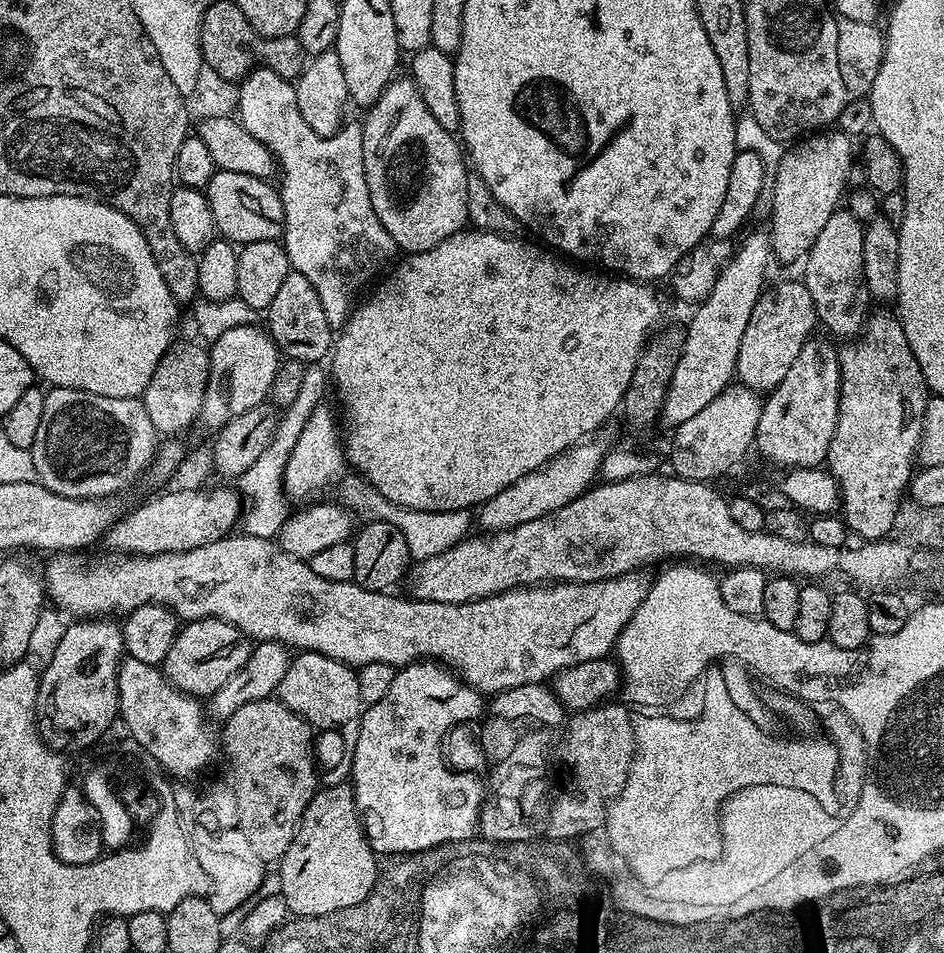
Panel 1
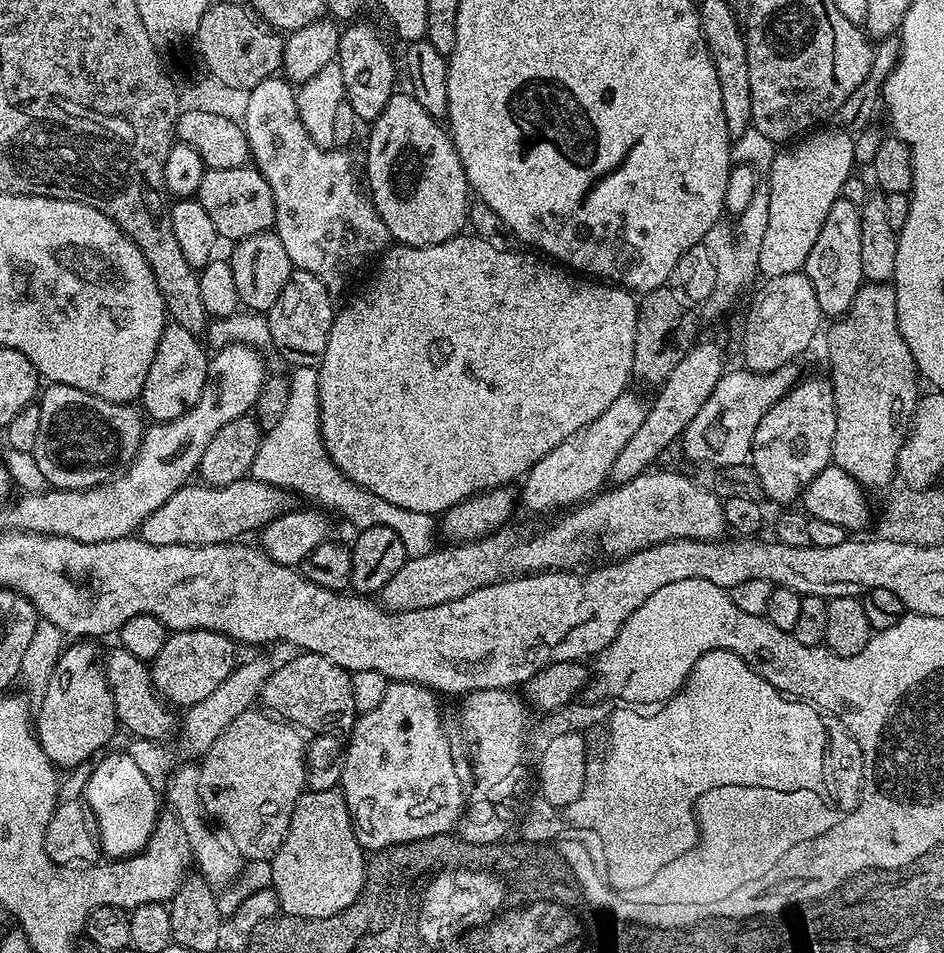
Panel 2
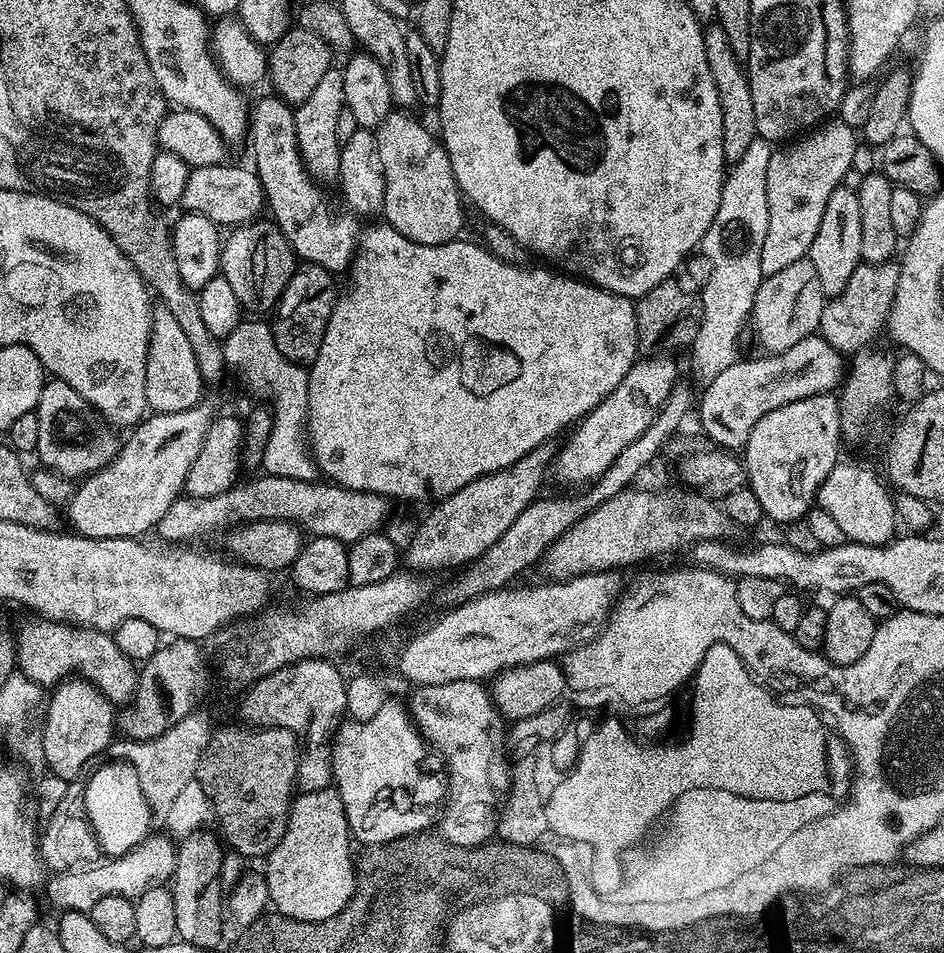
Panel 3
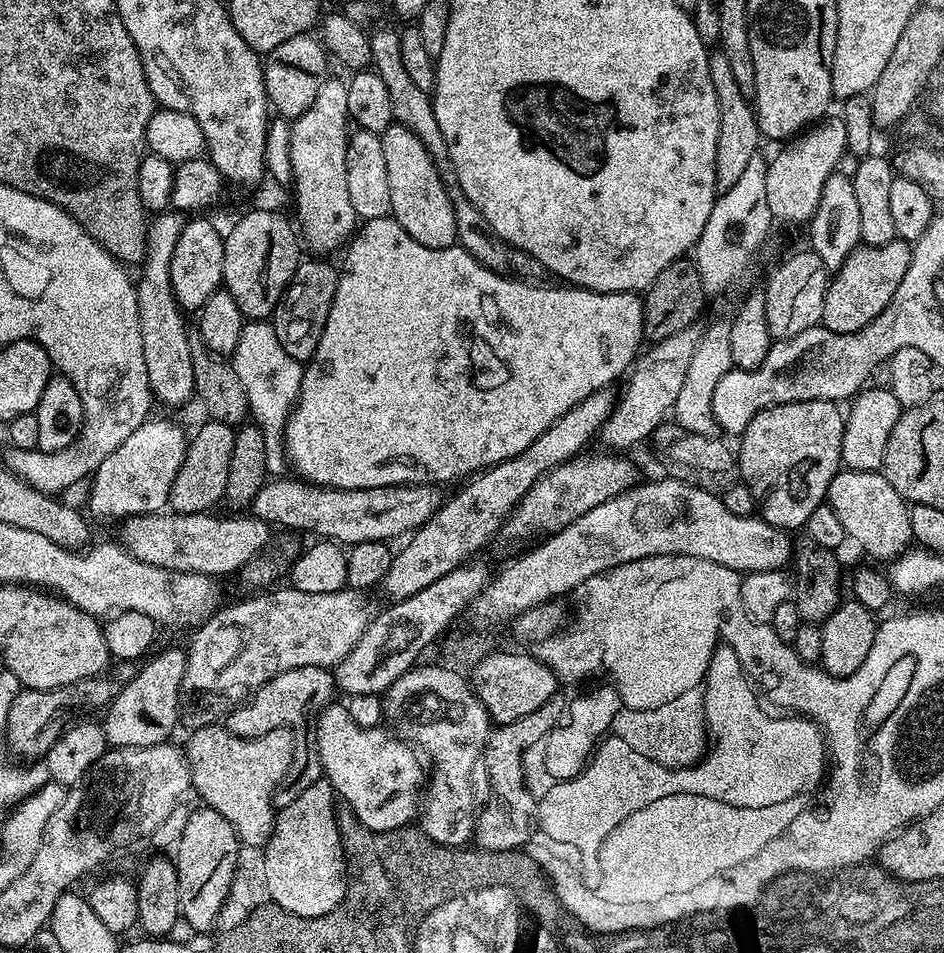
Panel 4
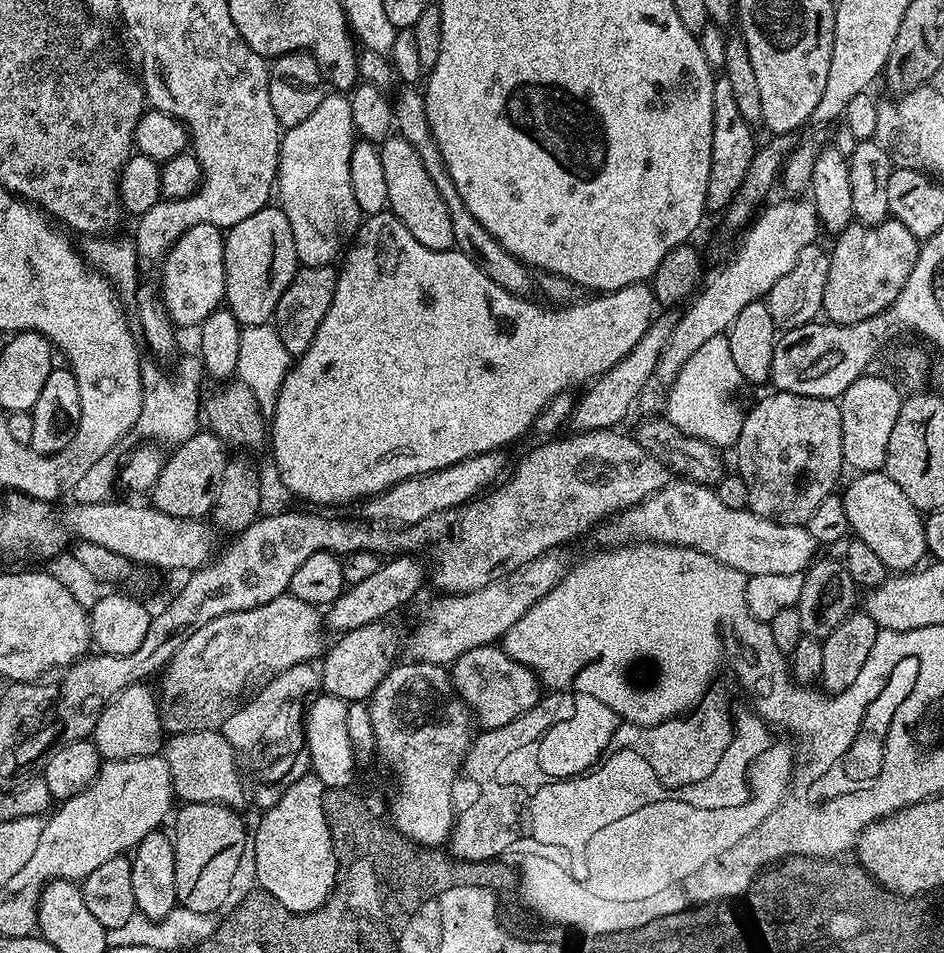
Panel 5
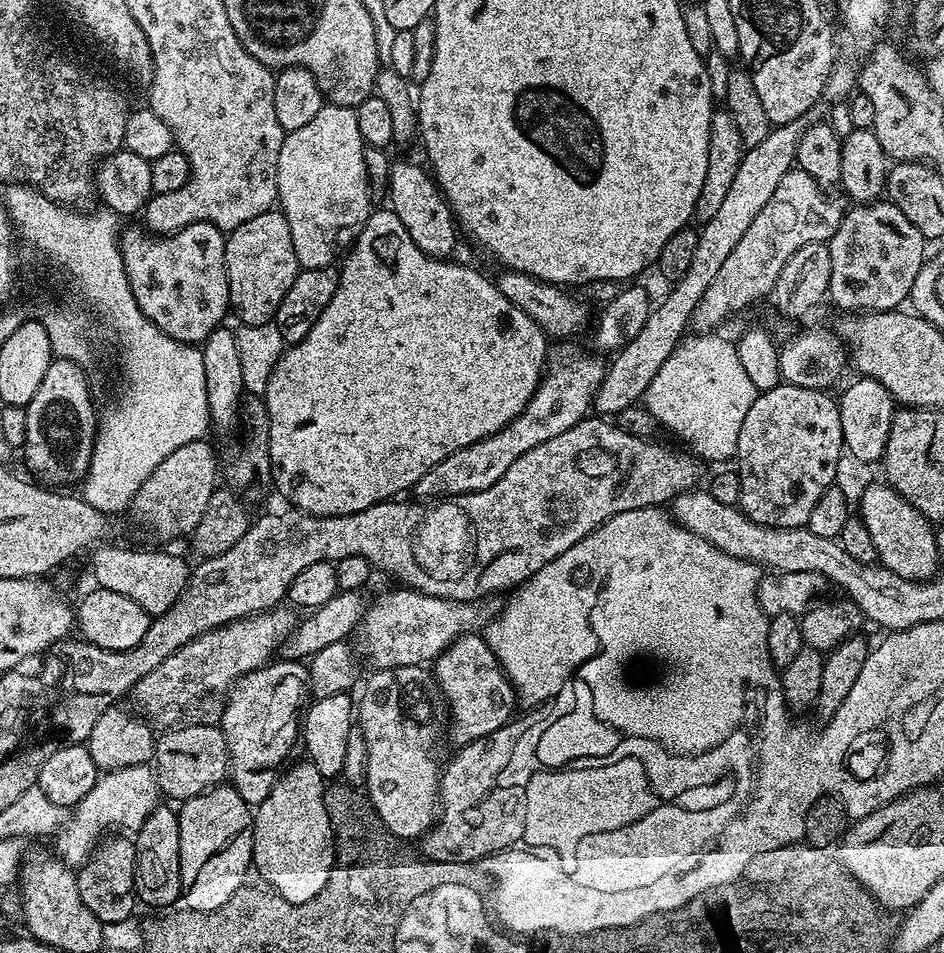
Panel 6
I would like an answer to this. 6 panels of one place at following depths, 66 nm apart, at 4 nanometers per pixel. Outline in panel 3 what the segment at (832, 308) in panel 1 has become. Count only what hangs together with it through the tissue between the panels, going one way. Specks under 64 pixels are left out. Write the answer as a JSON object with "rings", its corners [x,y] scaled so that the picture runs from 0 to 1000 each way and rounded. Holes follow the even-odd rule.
{"rings":[[[906,196],[886,197],[875,211],[867,243],[855,264],[855,273],[867,283],[867,296],[871,296],[874,312],[880,313],[892,308],[900,290],[912,277],[913,267],[913,220],[909,216],[909,204]]]}

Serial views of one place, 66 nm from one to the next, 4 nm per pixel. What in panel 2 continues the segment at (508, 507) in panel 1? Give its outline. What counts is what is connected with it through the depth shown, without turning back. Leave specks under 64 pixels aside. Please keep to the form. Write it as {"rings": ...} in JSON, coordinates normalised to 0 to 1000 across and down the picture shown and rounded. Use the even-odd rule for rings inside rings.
{"rings":[[[662,409],[655,418],[650,418],[650,422],[646,422],[646,426],[642,426],[642,430],[638,430],[629,443],[591,464],[591,468],[587,468],[578,481],[555,496],[549,512],[550,528],[556,529],[564,537],[583,537],[587,533],[600,535],[625,525],[645,507],[651,482],[662,471],[663,464],[679,450],[686,429],[684,420],[682,422],[680,417],[673,416],[669,409]]]}

